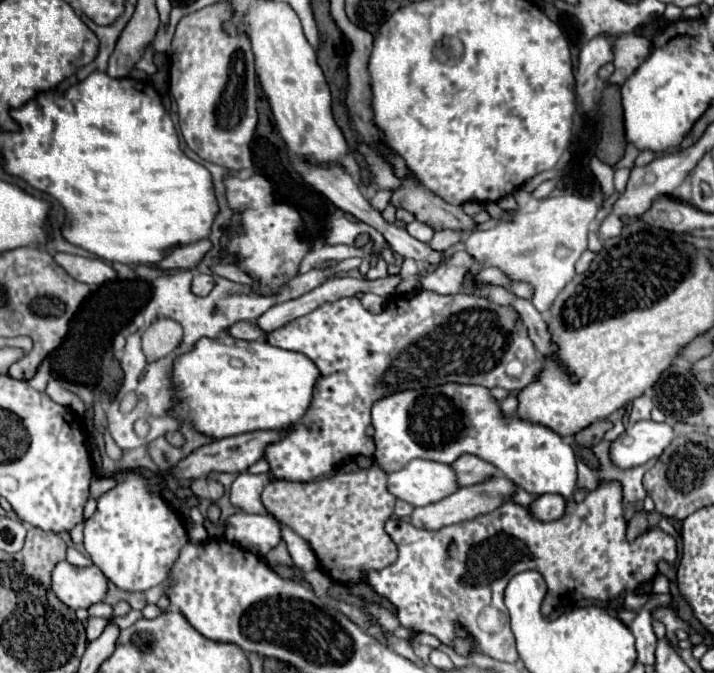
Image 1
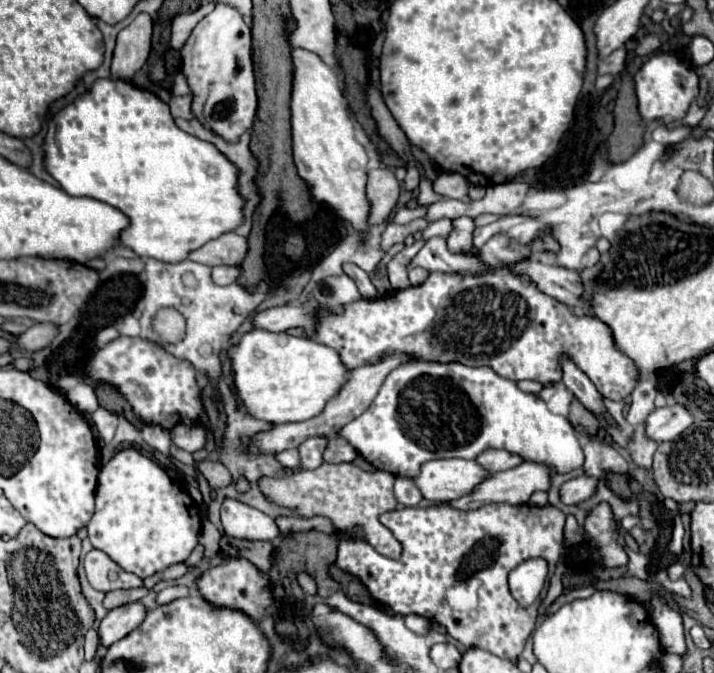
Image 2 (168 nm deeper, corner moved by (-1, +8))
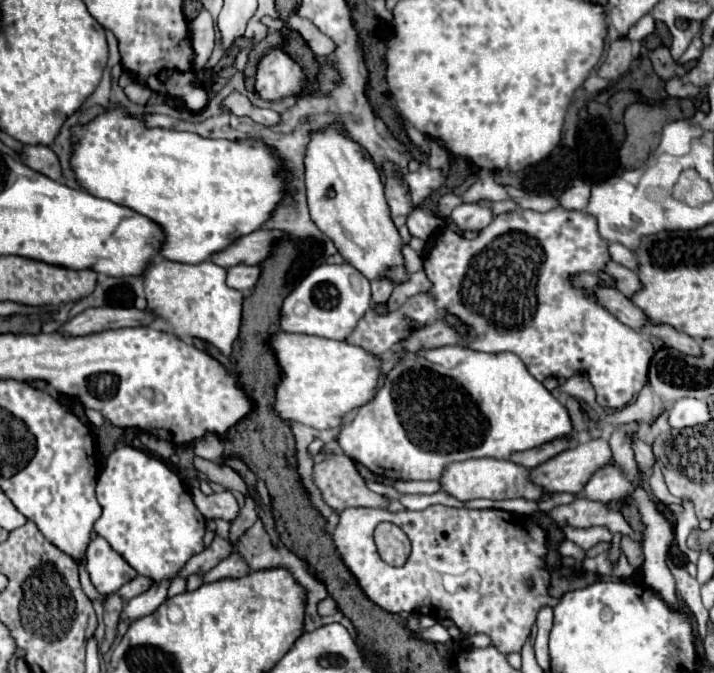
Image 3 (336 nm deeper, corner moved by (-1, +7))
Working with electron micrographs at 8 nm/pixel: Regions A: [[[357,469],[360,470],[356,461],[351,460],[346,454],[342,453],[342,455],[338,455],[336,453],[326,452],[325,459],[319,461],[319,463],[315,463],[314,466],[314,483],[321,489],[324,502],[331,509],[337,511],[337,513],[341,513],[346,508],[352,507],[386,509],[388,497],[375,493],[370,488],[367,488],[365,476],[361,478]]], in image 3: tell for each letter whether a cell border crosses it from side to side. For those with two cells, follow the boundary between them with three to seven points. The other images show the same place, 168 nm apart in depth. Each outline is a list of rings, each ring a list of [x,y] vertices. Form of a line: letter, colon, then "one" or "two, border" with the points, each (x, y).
A: one

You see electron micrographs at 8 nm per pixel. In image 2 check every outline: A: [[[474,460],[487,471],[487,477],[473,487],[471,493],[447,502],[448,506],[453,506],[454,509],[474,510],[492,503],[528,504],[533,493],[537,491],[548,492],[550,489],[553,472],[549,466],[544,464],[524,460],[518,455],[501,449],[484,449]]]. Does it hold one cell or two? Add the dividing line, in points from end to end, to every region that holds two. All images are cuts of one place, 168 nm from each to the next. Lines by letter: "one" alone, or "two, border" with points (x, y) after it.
A: two, border (524, 460), (510, 468), (496, 470), (488, 474)

